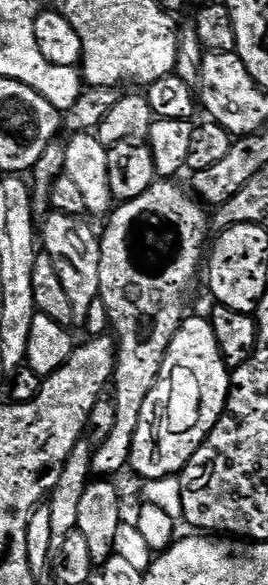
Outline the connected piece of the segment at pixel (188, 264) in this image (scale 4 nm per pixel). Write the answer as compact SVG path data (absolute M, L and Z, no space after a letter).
M159 179L152 183L152 187L148 187L148 191L144 191L144 195L121 202L109 214L105 222L106 230L100 233L102 246L98 300L104 303L110 316L110 329L116 334L116 360L112 378L116 427L112 427L112 435L108 435L108 439L93 450L94 473L98 475L114 475L110 473L118 473L122 468L125 470L130 464L132 439L140 423L140 411L144 411L144 399L148 399L148 391L156 387L168 347L188 313L186 292L190 289L190 281L197 279L198 268L201 265L203 268L208 253L206 236L212 233L212 221L207 206L197 200L189 188L181 189L178 183L174 179Z

